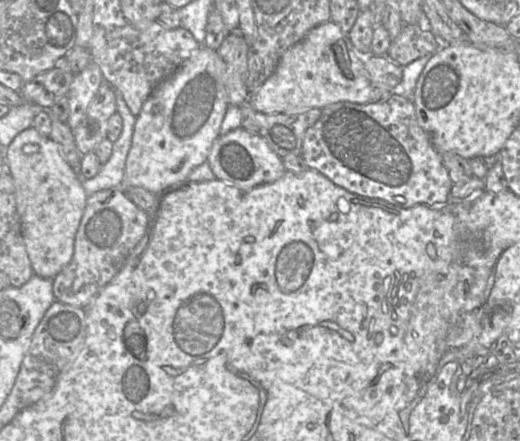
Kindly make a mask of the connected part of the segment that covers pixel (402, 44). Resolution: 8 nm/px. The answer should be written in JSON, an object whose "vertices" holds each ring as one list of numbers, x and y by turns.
{"vertices":[[404,24,401,33,391,40,385,56,400,66,406,66,440,48,441,42,431,31,424,31,419,25]]}

